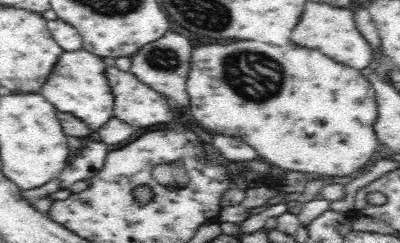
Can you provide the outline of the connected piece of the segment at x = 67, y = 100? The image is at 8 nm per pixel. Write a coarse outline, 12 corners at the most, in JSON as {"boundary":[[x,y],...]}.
{"boundary":[[49,20],[64,52],[40,93],[96,137],[114,119],[102,58]]}

